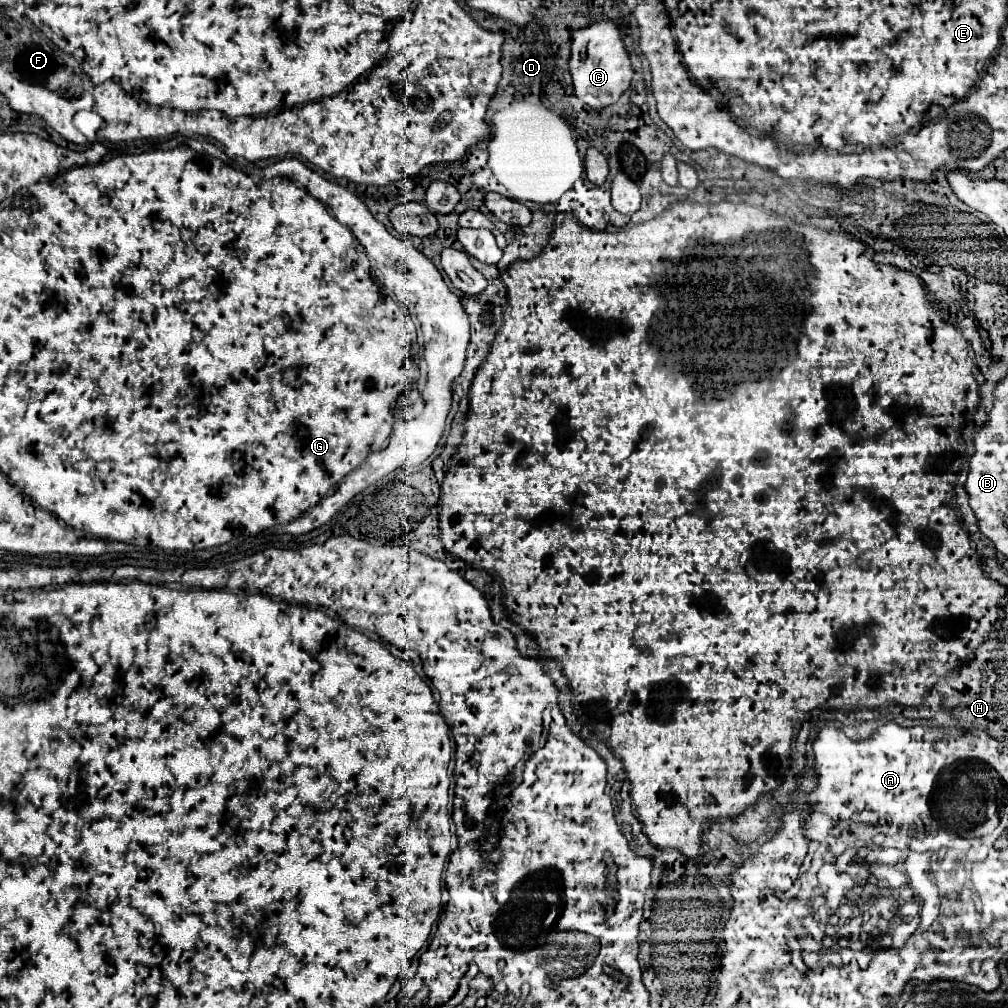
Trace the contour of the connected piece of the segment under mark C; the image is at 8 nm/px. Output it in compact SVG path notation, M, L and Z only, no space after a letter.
M595 19L587 27L573 31L569 73L573 77L573 91L577 99L593 109L603 109L615 103L629 89L633 67L629 61L629 53L623 45L623 35L615 21Z

